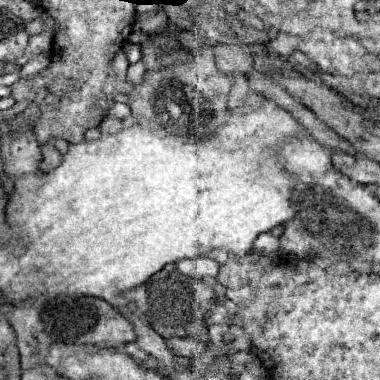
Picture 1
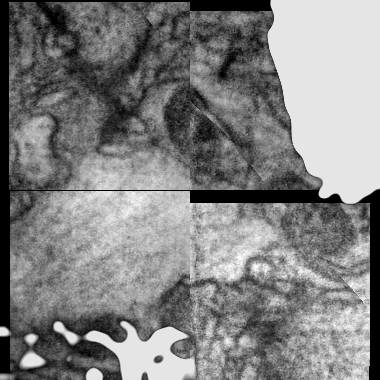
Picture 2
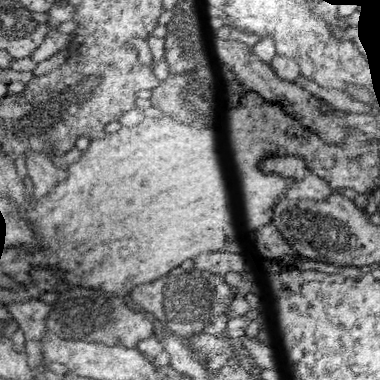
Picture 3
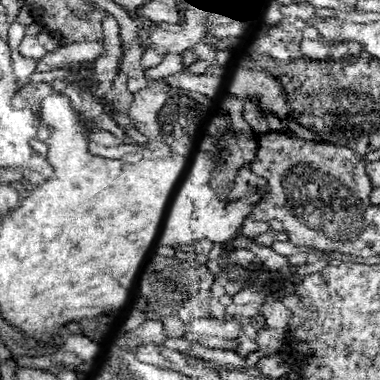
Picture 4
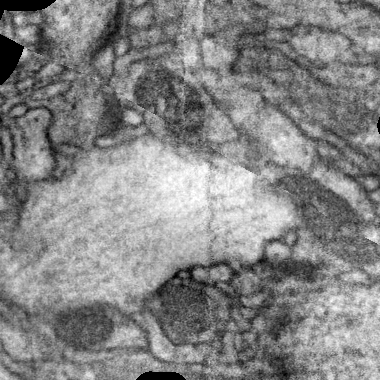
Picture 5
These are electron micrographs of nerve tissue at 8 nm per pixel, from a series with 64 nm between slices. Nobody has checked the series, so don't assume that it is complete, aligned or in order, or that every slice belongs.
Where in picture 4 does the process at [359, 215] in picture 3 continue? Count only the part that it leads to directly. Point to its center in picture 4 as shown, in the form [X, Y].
[320, 191]

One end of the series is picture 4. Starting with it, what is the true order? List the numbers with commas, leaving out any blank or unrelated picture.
4, 2, 5, 1, 3

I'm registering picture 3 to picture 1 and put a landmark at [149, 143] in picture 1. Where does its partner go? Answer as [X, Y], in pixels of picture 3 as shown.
[171, 138]

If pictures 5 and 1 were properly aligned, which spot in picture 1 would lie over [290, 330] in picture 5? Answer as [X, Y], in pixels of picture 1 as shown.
[277, 323]

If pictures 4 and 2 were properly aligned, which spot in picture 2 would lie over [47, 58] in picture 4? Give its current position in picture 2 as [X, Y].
[65, 60]

